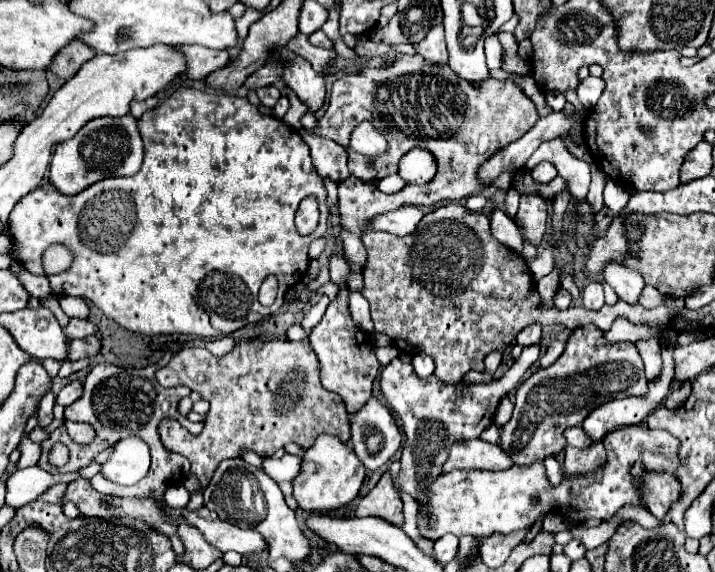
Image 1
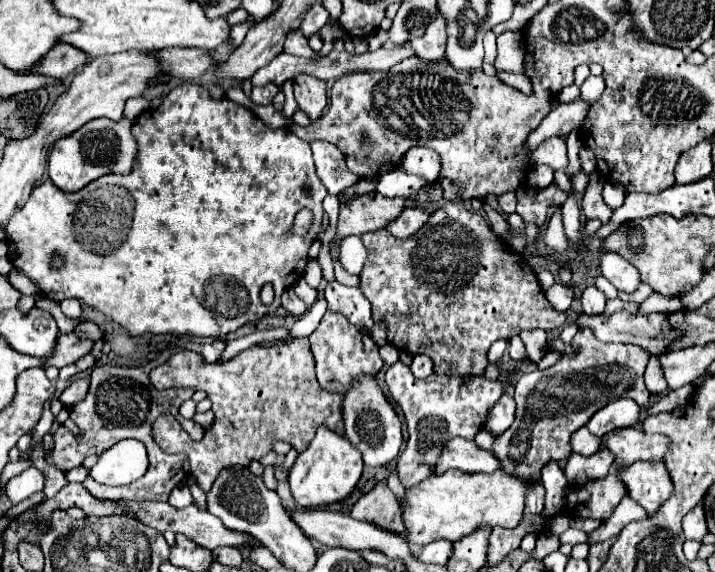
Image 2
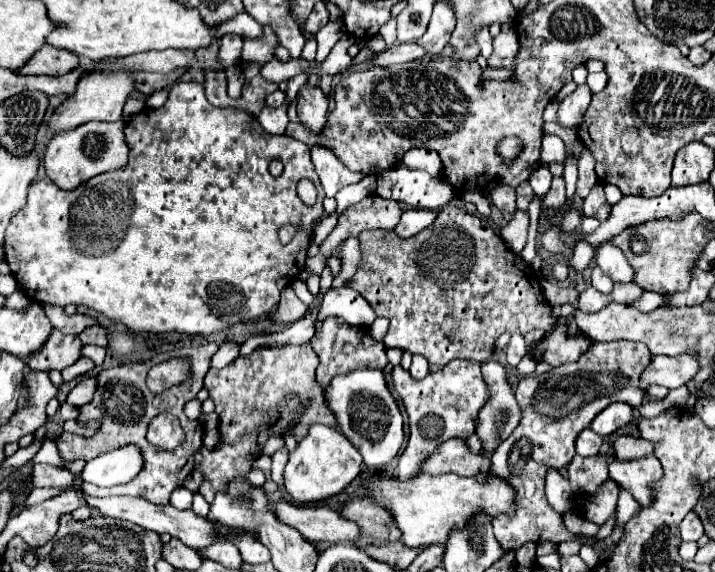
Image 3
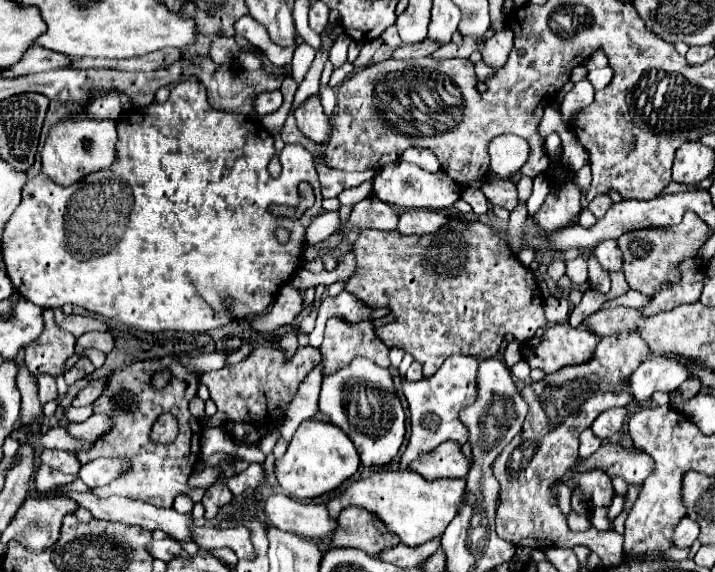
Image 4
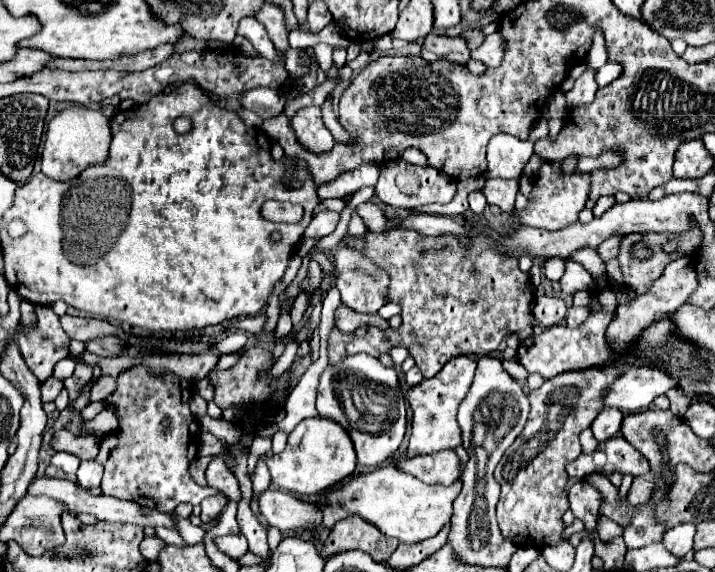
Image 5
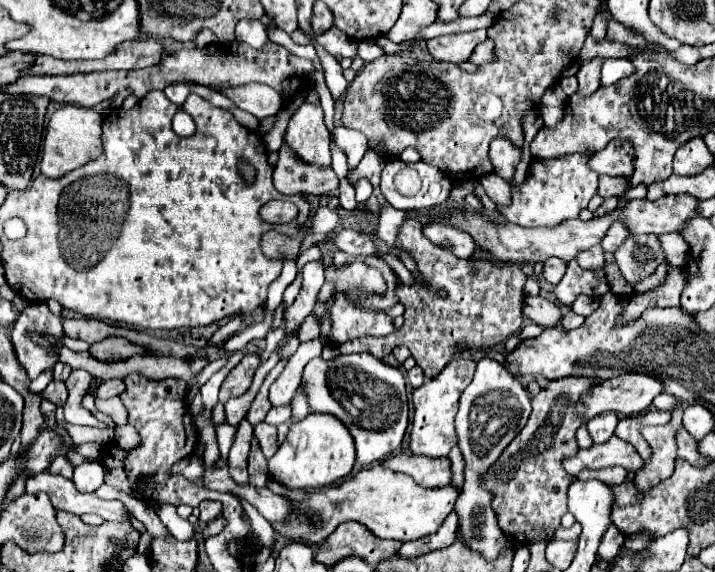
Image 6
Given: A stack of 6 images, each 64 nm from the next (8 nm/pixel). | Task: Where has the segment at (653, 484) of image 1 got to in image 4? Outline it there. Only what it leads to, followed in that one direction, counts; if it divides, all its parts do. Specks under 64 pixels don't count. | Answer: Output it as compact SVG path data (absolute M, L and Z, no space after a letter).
M602 444L596 454L584 460L580 466L580 470L586 468L602 468L610 478L620 476L628 486L640 486L650 474L654 474L656 464L644 452L634 452L614 444Z

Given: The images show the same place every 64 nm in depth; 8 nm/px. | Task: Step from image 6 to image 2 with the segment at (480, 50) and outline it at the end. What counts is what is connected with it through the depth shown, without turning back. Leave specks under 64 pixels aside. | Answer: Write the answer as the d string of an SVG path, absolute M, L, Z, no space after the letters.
M504 32L498 36L498 58L494 66L502 72L524 74L524 44L520 32Z

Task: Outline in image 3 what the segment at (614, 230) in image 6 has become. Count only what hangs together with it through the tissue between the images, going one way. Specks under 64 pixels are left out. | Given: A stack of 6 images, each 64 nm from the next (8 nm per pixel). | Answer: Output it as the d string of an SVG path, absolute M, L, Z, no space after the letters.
M606 242L604 246L598 248L596 254L596 264L602 268L602 272L612 280L612 282L620 282L620 284L630 284L634 278L634 270L628 264L626 256L620 252L620 248L616 248L614 244Z

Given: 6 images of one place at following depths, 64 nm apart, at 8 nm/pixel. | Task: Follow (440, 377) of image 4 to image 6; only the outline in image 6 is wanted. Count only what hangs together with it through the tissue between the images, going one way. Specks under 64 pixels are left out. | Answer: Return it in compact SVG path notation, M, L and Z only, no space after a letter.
M470 358L452 360L436 378L426 380L420 388L414 390L412 402L414 402L414 420L412 420L412 432L410 432L410 450L412 454L424 454L424 456L448 456L448 452L458 444L458 436L454 430L454 416L458 410L458 398L466 390L466 386L472 382L476 370L476 362Z

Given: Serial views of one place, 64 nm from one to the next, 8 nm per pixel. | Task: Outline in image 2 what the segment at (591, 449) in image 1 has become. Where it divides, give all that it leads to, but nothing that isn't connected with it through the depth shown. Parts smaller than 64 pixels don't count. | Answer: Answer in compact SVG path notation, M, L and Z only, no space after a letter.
M600 446L600 450L592 456L582 456L572 452L566 460L564 474L570 484L584 484L586 480L596 480L600 476L606 476L610 464L612 464L612 454L604 446Z

